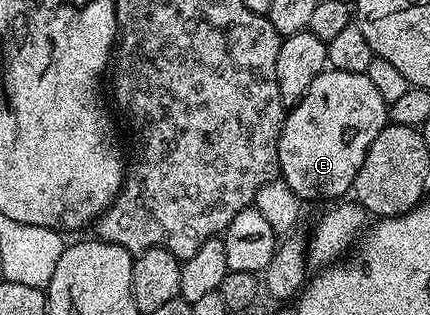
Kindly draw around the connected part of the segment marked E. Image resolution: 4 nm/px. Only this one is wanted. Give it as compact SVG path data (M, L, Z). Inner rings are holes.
M327 70L316 78L316 82L312 82L312 86L308 86L308 90L302 95L301 100L293 105L287 111L286 120L282 124L282 133L280 134L280 142L278 143L278 171L281 179L286 181L287 186L296 193L303 202L310 202L310 200L330 200L335 198L342 198L342 196L351 191L354 187L354 179L360 170L360 166L364 164L364 154L368 154L368 146L372 146L372 142L376 138L376 134L381 128L386 127L388 123L388 106L384 102L384 98L380 98L380 94L376 91L376 86L372 86L372 78L368 78L365 72L360 74L348 74L347 72L335 72Z

